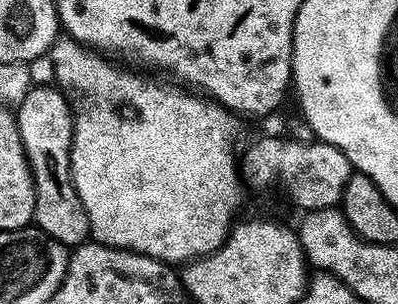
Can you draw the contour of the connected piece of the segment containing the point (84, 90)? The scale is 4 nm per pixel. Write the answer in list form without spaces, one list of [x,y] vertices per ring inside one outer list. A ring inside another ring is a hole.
[[[68,36],[58,37],[53,47],[49,49],[47,58],[48,61],[53,61],[53,74],[57,77],[55,79],[56,85],[66,95],[75,99],[73,143],[71,144],[71,176],[75,184],[75,192],[79,192],[79,200],[83,200],[83,208],[87,208],[90,235],[105,246],[114,246],[120,250],[134,250],[137,254],[146,254],[152,258],[157,258],[161,262],[170,264],[178,264],[177,262],[188,264],[219,249],[225,243],[225,239],[229,237],[230,229],[238,217],[238,215],[236,216],[237,209],[241,206],[243,179],[239,173],[238,155],[236,153],[233,155],[233,141],[237,138],[238,115],[225,106],[221,106],[218,102],[202,96],[200,93],[190,92],[172,81],[156,82],[153,79],[156,77],[146,76],[133,68],[122,68],[116,61],[110,60],[106,55],[91,50],[88,46],[82,46],[80,42]],[[124,110],[130,110],[131,113],[137,114],[137,118],[125,118]]]

